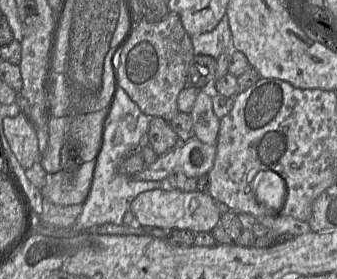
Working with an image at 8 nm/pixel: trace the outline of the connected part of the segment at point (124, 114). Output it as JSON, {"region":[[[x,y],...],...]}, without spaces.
{"region":[[[118,86],[104,123],[102,145],[96,159],[90,191],[82,204],[81,214],[71,228],[86,230],[107,223],[123,224],[123,216],[130,209],[131,202],[136,196],[145,191],[170,188],[166,180],[136,180],[131,175],[119,172],[120,163],[135,149],[143,148],[139,147],[139,142],[148,132],[149,121],[150,117],[145,115],[126,91]]]}

